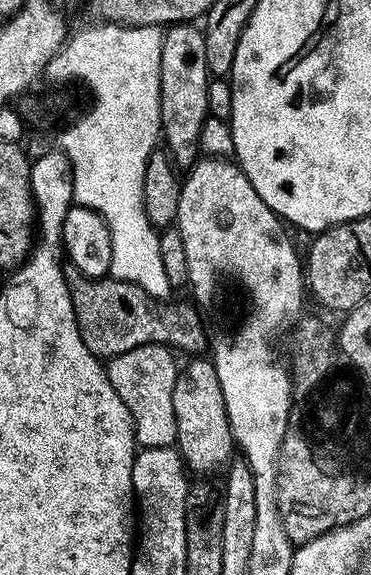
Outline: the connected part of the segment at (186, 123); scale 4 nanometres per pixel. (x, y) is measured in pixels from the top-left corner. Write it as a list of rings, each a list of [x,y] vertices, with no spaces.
[[[196,23],[171,24],[161,37],[159,58],[161,79],[161,136],[169,143],[168,155],[174,165],[189,166],[198,159],[198,140],[203,124],[210,117],[207,102],[211,81],[207,66],[207,46],[204,31]]]

